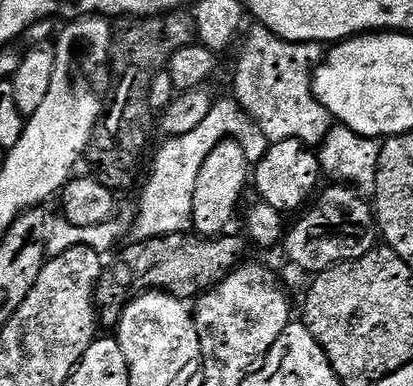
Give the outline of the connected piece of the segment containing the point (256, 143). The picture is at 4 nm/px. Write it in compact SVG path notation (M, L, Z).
M237 101L229 102L215 102L214 108L208 113L208 117L204 117L202 124L196 125L196 129L192 129L192 133L176 135L165 140L166 144L159 149L158 156L154 159L154 168L150 171L150 180L147 181L146 188L142 191L142 208L139 209L138 220L134 223L133 238L135 240L161 239L167 235L181 235L191 230L190 214L192 213L194 182L196 177L200 177L200 168L204 165L204 161L208 161L208 153L212 153L212 149L216 149L216 145L220 145L225 139L232 139L240 144L251 164L257 165L266 156L266 150L271 145L270 140L254 124L254 120L242 110Z

